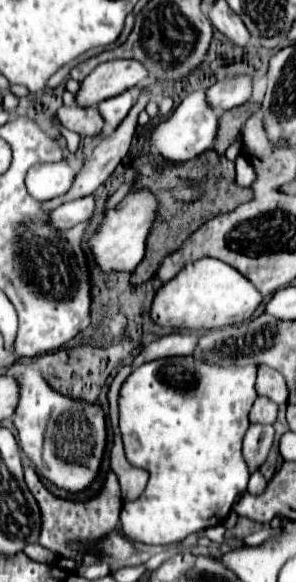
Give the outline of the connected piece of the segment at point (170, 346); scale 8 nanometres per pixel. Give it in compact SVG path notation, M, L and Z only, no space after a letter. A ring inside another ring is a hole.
M194 334L162 336L160 340L154 340L148 346L144 346L142 352L134 358L132 366L138 368L140 364L160 360L160 358L170 358L170 356L190 356L194 352L196 342L198 342L198 336L194 336Z

